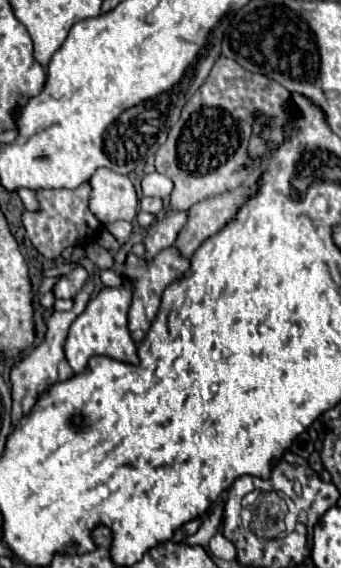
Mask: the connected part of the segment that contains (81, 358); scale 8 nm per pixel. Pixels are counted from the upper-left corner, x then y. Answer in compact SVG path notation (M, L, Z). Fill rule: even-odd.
M124 281L120 287L104 287L96 297L92 297L82 315L70 325L68 339L64 343L64 353L74 369L74 373L82 373L88 367L88 359L94 355L106 355L116 361L124 361L130 365L138 365L136 343L128 331L128 307L132 301L132 281Z

